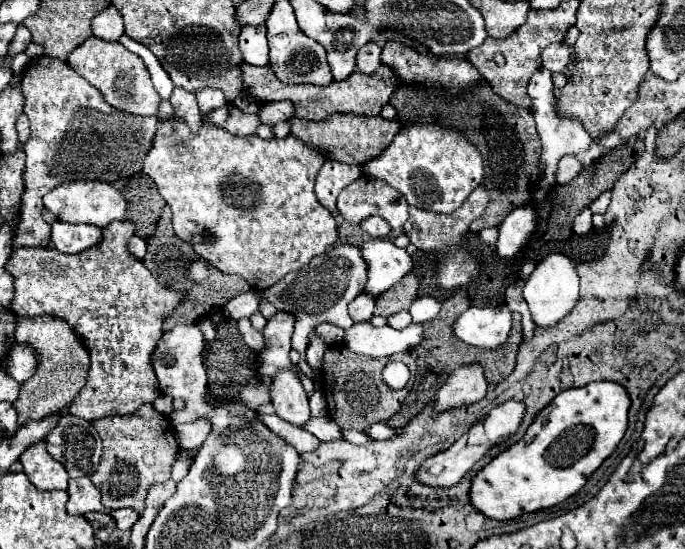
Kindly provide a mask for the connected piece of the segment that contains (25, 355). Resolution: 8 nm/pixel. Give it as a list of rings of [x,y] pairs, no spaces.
[[[15,345],[9,357],[9,375],[19,381],[25,383],[33,373],[35,373],[37,361],[35,361],[35,353],[31,347],[27,345]]]

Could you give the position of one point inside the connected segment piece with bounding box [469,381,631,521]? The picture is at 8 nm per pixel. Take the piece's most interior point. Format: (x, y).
(569, 439)

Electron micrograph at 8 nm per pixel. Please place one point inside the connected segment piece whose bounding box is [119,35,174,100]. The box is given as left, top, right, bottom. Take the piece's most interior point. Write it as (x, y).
(163, 84)

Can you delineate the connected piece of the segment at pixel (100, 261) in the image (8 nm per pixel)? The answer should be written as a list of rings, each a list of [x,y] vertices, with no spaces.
[[[117,221],[103,229],[101,245],[87,249],[79,255],[67,255],[57,249],[43,247],[21,247],[13,251],[7,263],[9,273],[15,277],[15,297],[11,303],[15,315],[61,315],[89,347],[91,369],[87,375],[87,385],[81,389],[81,395],[77,395],[69,407],[71,415],[81,417],[89,423],[109,415],[133,413],[143,403],[153,403],[159,397],[157,379],[151,369],[151,353],[163,335],[163,323],[167,315],[171,315],[175,307],[185,299],[185,291],[173,291],[157,283],[151,271],[127,251],[125,245],[133,233],[135,227],[131,221]]]

